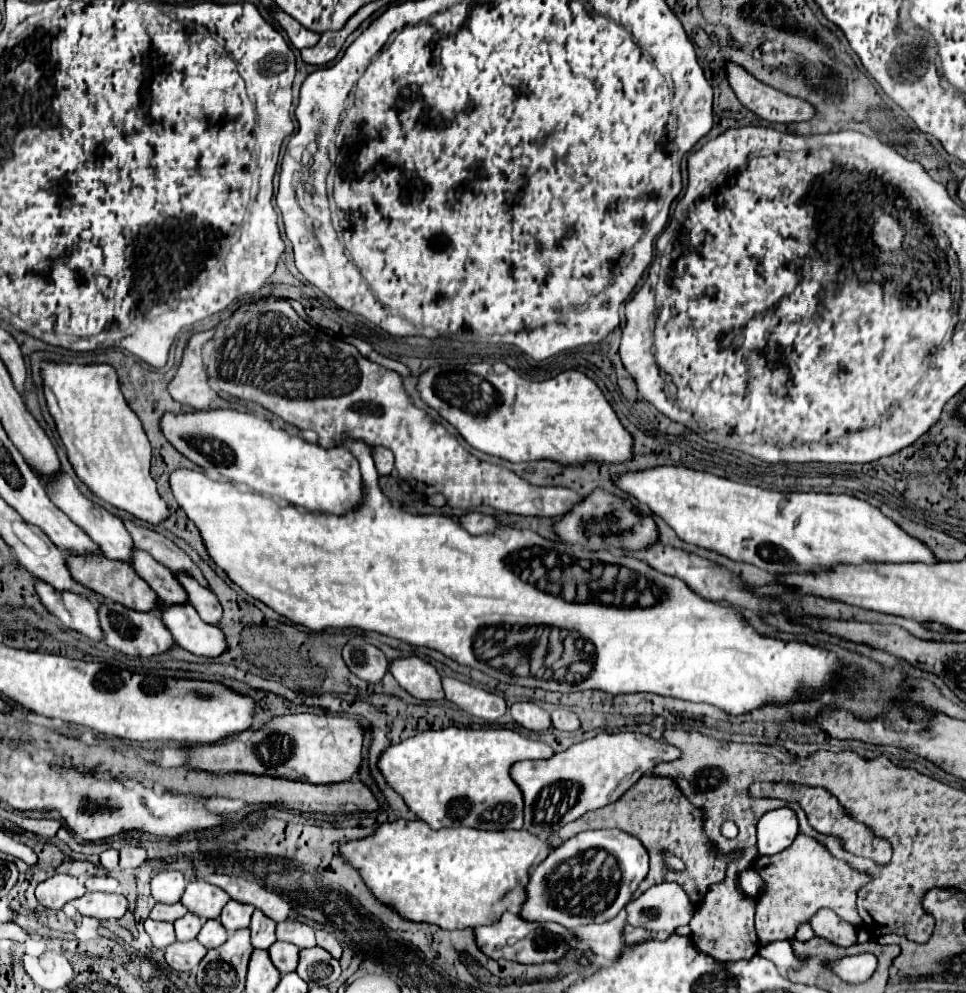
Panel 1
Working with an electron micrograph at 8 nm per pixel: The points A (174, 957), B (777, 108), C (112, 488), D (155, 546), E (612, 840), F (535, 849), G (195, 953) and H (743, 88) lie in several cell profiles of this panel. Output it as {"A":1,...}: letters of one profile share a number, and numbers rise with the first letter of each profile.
{"A":1,"B":2,"C":3,"D":4,"E":5,"F":6,"G":1,"H":2}

